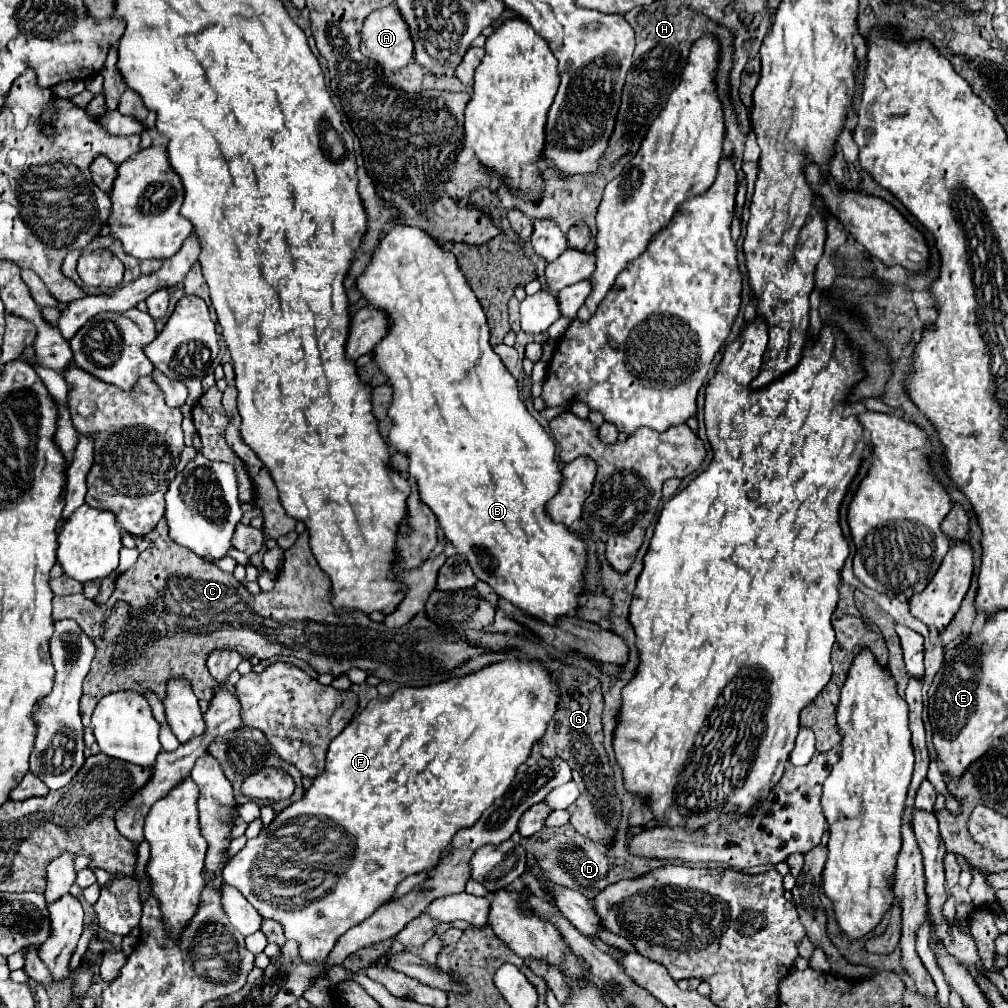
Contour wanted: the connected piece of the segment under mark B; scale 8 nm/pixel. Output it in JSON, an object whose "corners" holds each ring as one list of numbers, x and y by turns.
{"corners":[[393,224,391,232,379,242,371,264,359,276,357,288,363,294,363,298,369,302,369,306,383,310,393,320,389,334,383,338,383,342,379,342,375,346,375,362,381,366,381,370,389,378,389,384,393,386,393,402,389,406,389,418,393,420,393,428,389,432,389,444,395,450,405,452,409,456,409,476,415,478,419,492,421,492,421,500,437,516,439,526,443,528,447,540,457,548,459,554,463,554,469,560,469,566,473,568,473,572,479,580,487,582,501,598,511,602,523,614,537,618,537,620,543,620,547,624,555,624,557,618,575,612,579,608,579,598,581,598,583,588,585,588,587,544,581,538,577,538,573,532,569,532,567,526,555,524,551,520,551,516,547,514,547,502,559,492,559,486,563,480,561,468,559,468,559,464,555,464,555,444,553,444,551,436,545,434,543,426,529,414,523,400,519,398,515,378,503,366,501,358,493,352,493,348,489,344,487,318,479,306,479,300,475,300,475,294,467,286,465,276,459,274,459,266,455,264,455,256,451,256,435,240,425,236,423,230,413,228,413,226]]}

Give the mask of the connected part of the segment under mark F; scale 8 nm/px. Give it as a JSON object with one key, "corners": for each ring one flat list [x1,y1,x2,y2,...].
{"corners":[[501,662,487,666,471,676,447,680,443,684,433,684,427,688,399,688,393,692,393,696,387,698,375,698,371,700,365,710,347,724,347,728,329,744,327,750,327,762,323,774,313,778,313,784,309,790,305,790,303,798,287,806,283,812,279,812,269,826,263,826,257,838,247,840,245,848,237,852,237,856,231,858,227,868,223,868,223,880,229,886,235,886,249,904,255,906,255,910,261,914,263,920,275,920,283,926,283,934,287,940,299,942,299,954,305,960,323,960,327,958,327,952,335,946,337,938,347,932,351,926,363,922,379,904,393,898,395,888,401,880,405,880,411,874,433,870,439,860,443,848,453,840,457,830,471,828,481,814,493,804,495,798,503,796,507,792,509,784,513,782,517,768,529,758,531,746,535,740,539,740,551,720,551,714,555,714,559,700,557,684,551,680,551,674,543,668,541,662]]}

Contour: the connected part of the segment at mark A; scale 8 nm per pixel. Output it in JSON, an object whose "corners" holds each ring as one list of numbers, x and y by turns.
{"corners":[[395,4,367,16,361,32,361,52,381,64,385,72,395,72,413,58,407,22]]}

